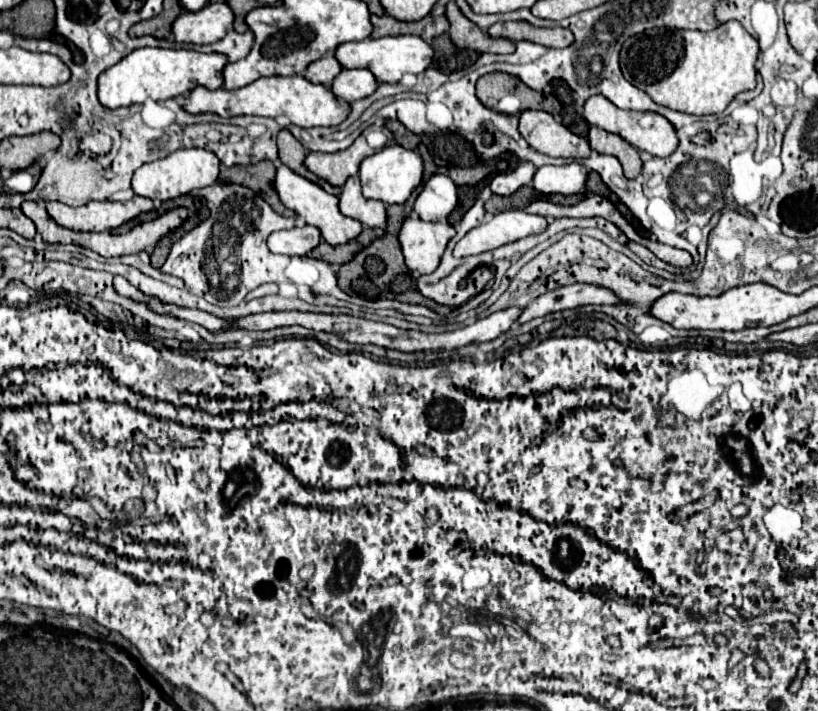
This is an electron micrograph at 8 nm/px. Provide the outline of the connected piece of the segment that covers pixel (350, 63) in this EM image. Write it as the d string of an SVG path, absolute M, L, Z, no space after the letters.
M384 36L384 38L364 38L360 42L346 42L336 48L336 58L344 68L368 68L378 82L400 82L400 78L408 72L422 74L430 68L434 50L428 42L424 42L420 36Z

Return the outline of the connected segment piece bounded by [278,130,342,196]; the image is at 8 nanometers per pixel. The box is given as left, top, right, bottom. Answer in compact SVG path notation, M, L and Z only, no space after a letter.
M282 130L282 132L278 134L278 152L280 152L280 162L286 164L288 168L292 168L296 174L300 174L300 176L316 182L318 186L326 188L328 192L332 192L332 194L336 194L336 196L342 192L340 186L330 186L326 180L318 178L316 174L312 174L312 172L304 166L306 148L292 136L290 130Z

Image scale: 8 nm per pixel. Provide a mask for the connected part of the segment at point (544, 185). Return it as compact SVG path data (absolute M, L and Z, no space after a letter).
M578 162L564 166L542 166L534 174L534 188L542 194L578 194L586 184L586 168Z

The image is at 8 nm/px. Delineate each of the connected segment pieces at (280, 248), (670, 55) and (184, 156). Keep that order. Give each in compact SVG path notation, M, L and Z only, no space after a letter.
M302 226L292 230L278 230L268 236L268 248L274 254L306 256L320 244L320 230L314 226Z
M730 20L710 32L692 32L692 30L668 30L668 28L652 28L644 34L632 36L624 42L620 52L620 66L628 82L644 90L656 104L666 106L670 110L686 112L686 114L718 114L724 112L726 106L734 100L736 94L744 90L756 88L756 58L758 58L758 42L750 36L744 26L736 20Z
M182 148L172 152L166 158L154 160L150 164L140 166L134 172L132 178L132 188L136 194L146 196L146 198L160 198L160 200L170 200L188 194L194 188L204 188L216 182L220 172L220 160L214 152L204 150L204 148Z

